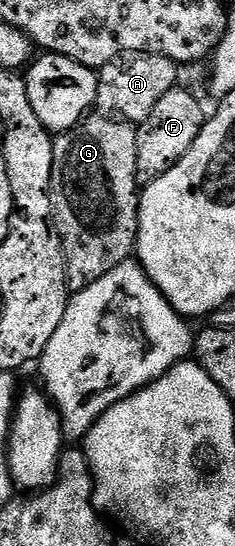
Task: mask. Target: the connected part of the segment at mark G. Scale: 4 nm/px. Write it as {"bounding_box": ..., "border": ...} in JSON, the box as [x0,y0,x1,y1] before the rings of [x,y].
{"bounding_box":[50,115,138,291],"border":[[[109,115],[94,116],[83,117],[76,127],[54,137],[50,202],[66,256],[68,285],[74,291],[131,260],[138,244],[137,128]]]}

